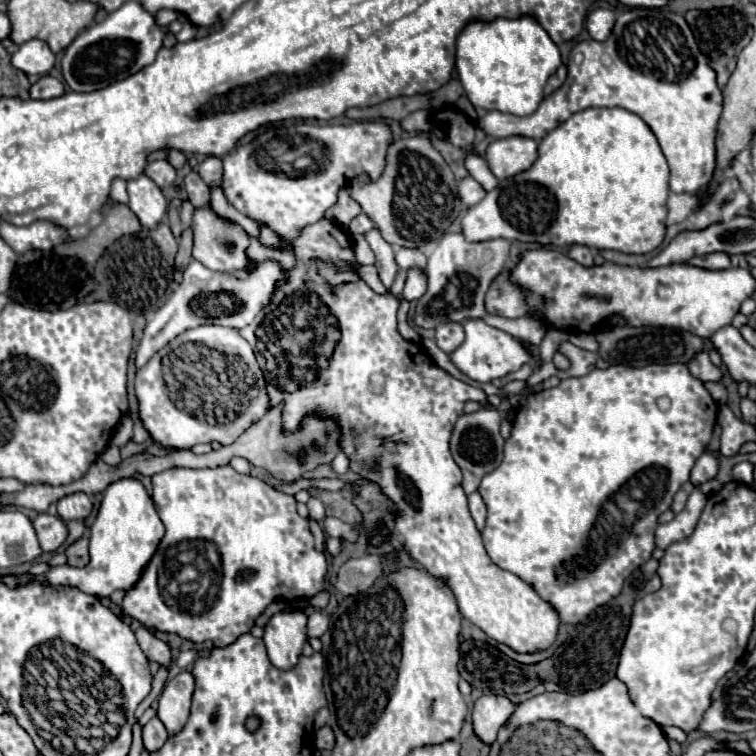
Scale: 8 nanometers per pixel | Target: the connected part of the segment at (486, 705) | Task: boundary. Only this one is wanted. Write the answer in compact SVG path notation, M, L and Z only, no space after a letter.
M489 695L479 697L473 705L473 731L481 743L491 745L497 737L497 731L505 725L505 721L515 711L515 705L507 697Z

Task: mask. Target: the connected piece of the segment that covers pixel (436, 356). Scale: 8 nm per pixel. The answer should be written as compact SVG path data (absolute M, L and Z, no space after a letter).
M425 339L425 347L427 347L427 351L429 351L429 355L431 355L431 359L441 367L441 369L445 369L449 375L453 375L453 377L457 377L457 379L461 379L463 383L469 383L469 385L479 385L479 383L473 383L467 375L461 375L461 371L451 363L451 359L449 359L449 355L445 355L439 347L437 347L437 343L433 341L433 339Z

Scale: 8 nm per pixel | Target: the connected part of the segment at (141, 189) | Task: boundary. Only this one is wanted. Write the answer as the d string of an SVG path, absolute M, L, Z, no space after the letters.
M141 175L137 179L127 181L127 191L129 209L139 217L145 229L155 229L167 213L167 201L161 189L147 175Z

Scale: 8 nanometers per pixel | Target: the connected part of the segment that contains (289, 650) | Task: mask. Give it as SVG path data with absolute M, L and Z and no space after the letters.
M303 611L273 615L265 627L263 643L277 669L293 669L307 643L307 615Z

